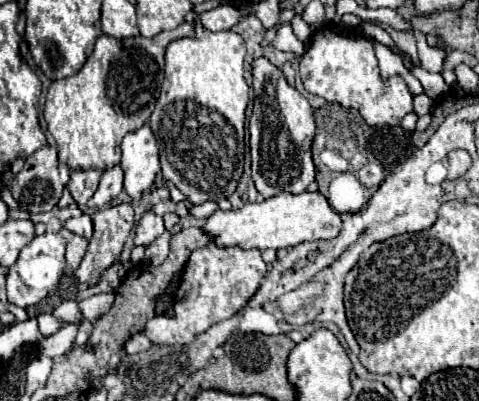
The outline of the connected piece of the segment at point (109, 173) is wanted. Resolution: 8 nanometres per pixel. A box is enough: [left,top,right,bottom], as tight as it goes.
[88,165,124,207]

